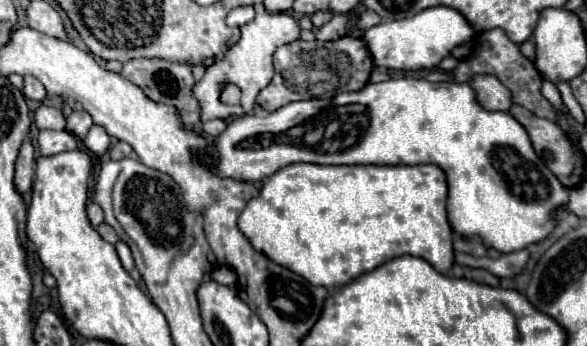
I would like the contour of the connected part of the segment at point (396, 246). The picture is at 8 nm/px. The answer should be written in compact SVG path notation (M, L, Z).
M294 163L288 167L278 169L272 177L264 181L264 187L260 189L260 195L256 199L250 199L246 209L240 213L238 227L240 231L250 239L256 251L262 251L276 263L282 263L282 267L290 267L290 271L302 275L312 285L322 287L342 287L352 283L356 277L374 271L378 265L400 257L400 255L414 255L426 259L438 273L448 273L454 265L454 249L452 249L452 227L446 217L446 175L438 165L318 165L312 163Z

